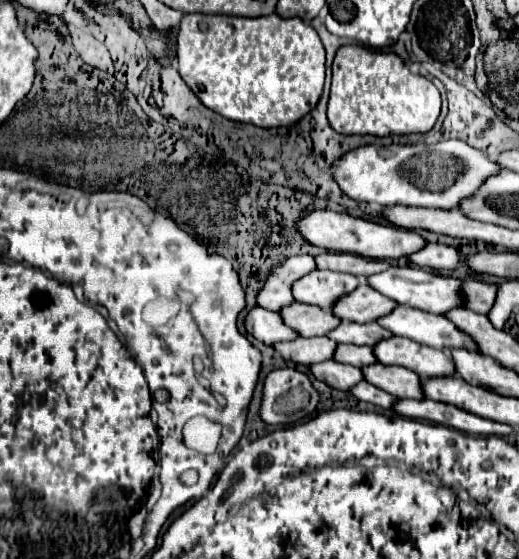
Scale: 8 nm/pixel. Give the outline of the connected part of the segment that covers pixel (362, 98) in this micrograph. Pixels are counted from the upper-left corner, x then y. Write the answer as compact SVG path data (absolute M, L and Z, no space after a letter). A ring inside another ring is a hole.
M341 46L333 60L333 84L329 96L329 124L339 134L373 134L373 136L393 136L393 134L413 134L429 132L441 112L441 94L435 84L419 74L411 74L397 54L377 54L363 46Z

